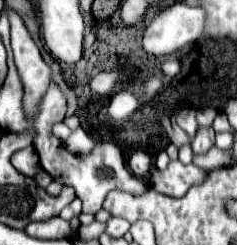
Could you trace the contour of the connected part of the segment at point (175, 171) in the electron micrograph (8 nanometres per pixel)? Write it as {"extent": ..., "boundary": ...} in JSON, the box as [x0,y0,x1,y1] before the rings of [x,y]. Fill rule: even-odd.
{"extent":[150,160,208,196],"boundary":[[[174,160],[164,170],[152,170],[150,184],[156,192],[162,192],[166,196],[184,196],[190,186],[204,182],[208,176],[208,170],[198,168],[194,164],[184,166],[180,160]]]}

